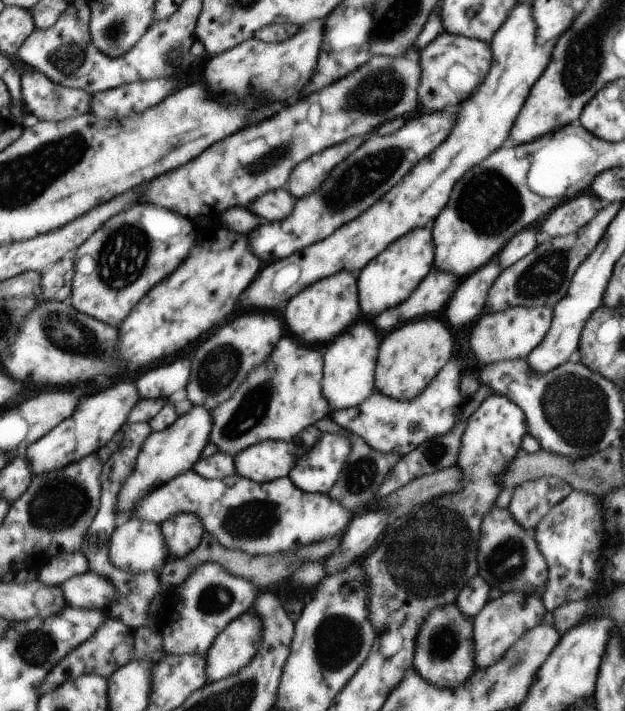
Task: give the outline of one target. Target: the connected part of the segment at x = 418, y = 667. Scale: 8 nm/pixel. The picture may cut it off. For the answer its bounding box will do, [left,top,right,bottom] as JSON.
[415,602,473,688]

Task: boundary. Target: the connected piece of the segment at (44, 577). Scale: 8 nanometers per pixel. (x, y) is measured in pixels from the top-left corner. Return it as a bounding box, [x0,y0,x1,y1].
[38,553,90,587]

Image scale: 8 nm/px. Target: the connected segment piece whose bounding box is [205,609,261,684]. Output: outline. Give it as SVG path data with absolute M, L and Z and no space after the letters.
M248 609L218 635L206 654L207 684L238 674L254 657L259 640L261 622L255 618L255 612Z

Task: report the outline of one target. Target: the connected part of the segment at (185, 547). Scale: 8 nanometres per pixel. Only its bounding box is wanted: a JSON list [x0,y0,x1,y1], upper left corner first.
[158,512,205,558]

